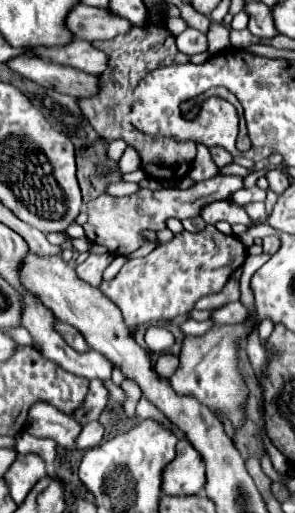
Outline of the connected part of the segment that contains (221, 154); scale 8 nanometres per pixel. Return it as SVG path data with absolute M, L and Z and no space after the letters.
M222 147L210 149L210 155L212 155L212 159L214 159L214 163L216 163L218 167L224 167L224 165L232 163L232 155L230 155L226 149L222 149Z

